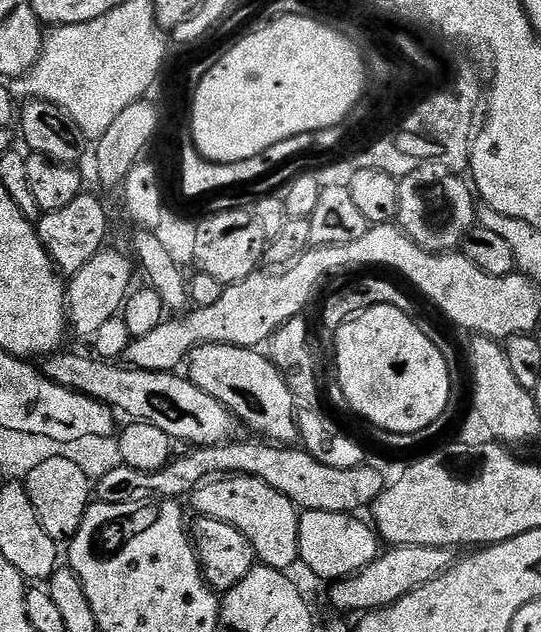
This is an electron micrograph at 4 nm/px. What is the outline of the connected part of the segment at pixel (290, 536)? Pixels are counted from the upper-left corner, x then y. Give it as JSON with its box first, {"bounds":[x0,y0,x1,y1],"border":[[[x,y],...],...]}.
{"bounds":[188,475,300,572],"border":[[[231,475],[229,477],[219,477],[213,481],[207,481],[202,486],[194,490],[194,494],[189,496],[188,503],[194,506],[195,516],[203,519],[215,519],[224,521],[224,525],[232,525],[232,529],[240,529],[248,541],[252,541],[257,562],[263,567],[271,567],[277,571],[289,572],[293,563],[299,562],[298,550],[300,549],[300,525],[299,508],[284,493],[276,493],[272,485],[260,481],[251,475]]]}

